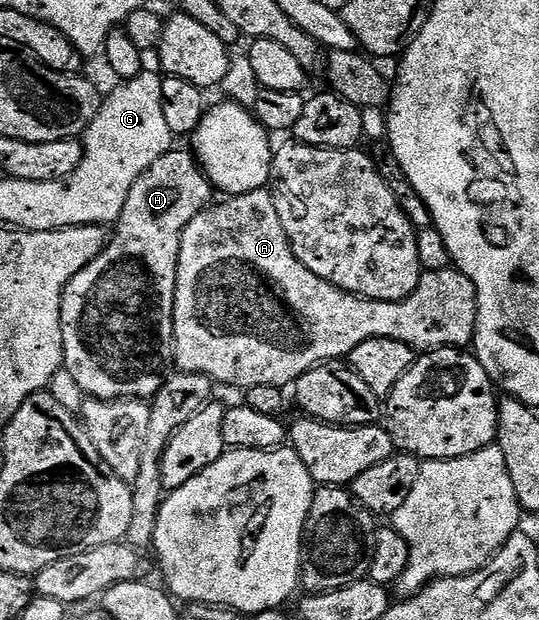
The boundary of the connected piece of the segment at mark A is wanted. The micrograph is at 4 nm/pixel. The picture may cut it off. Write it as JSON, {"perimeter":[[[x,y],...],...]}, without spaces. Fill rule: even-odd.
{"perimeter":[[[269,189],[234,195],[224,200],[226,203],[214,202],[186,227],[182,233],[181,253],[178,255],[177,292],[175,293],[175,341],[177,342],[176,366],[184,373],[199,373],[212,379],[214,384],[226,383],[229,387],[248,389],[255,385],[275,385],[288,388],[296,384],[303,373],[322,363],[344,360],[354,349],[355,345],[363,345],[363,341],[371,341],[375,337],[387,337],[391,341],[403,341],[418,353],[437,351],[441,347],[456,347],[465,349],[472,344],[475,325],[477,324],[477,290],[475,285],[456,269],[447,271],[427,271],[422,274],[415,293],[399,301],[375,301],[365,299],[362,295],[352,295],[327,281],[323,277],[315,277],[303,261],[293,252],[287,233],[283,229],[283,221],[277,208],[274,192]]]}

